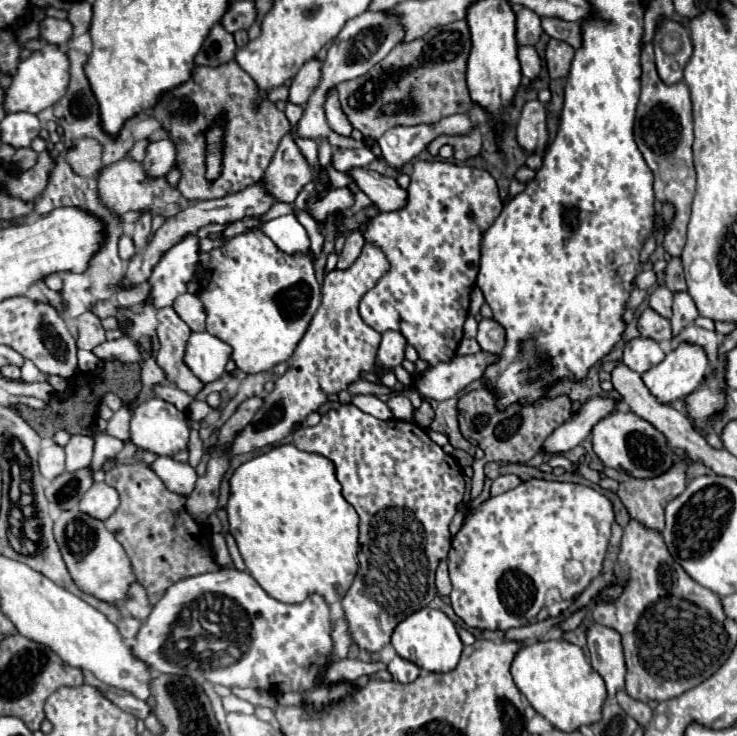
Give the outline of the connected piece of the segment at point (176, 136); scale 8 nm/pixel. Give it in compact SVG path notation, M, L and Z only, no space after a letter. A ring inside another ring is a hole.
M232 60L218 68L196 66L188 82L180 84L172 92L166 92L158 100L152 116L162 122L162 126L170 132L170 140L178 148L178 164L182 168L178 188L184 198L210 200L236 194L250 184L256 184L264 174L264 168L268 168L276 152L276 144L290 132L292 126L286 114L280 112L270 100L260 104L260 112L252 112L252 92L256 92L256 84L252 84L252 78ZM220 112L224 112L226 118L224 172L216 184L208 184L208 180L204 180L204 134L194 136L194 132L206 132L206 128Z

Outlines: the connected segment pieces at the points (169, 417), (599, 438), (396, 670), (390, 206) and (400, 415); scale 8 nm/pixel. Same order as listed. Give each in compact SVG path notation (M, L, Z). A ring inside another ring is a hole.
M152 398L136 408L132 424L132 442L158 456L172 456L188 448L188 426L176 406Z
M618 410L600 420L592 428L592 446L596 456L604 462L604 466L610 466L618 472L626 472L634 478L656 478L676 464L676 454L668 446L666 436L634 412Z
M394 656L394 658L388 662L388 672L392 674L394 680L404 682L404 684L408 684L408 682L416 680L416 676L420 676L420 668L418 668L416 664L400 658L400 656Z
M350 168L346 174L358 184L358 188L376 204L378 210L390 212L404 206L406 190L396 184L394 178L386 178L370 168Z
M392 396L392 398L388 400L388 406L390 406L394 418L398 418L398 420L408 420L408 422L412 420L414 408L412 408L412 404L410 404L410 400L408 400L406 396Z

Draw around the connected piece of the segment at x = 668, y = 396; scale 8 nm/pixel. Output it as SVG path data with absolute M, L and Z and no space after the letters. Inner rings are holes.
M680 344L658 366L642 374L642 382L660 404L690 396L708 374L708 358L696 344Z

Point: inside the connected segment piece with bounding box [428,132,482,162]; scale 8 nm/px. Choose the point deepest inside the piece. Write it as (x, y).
(464, 146)

